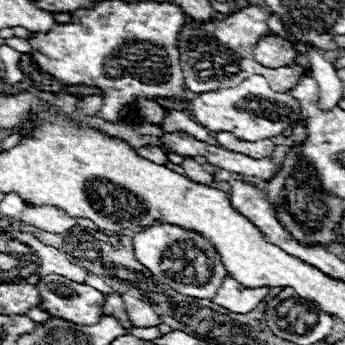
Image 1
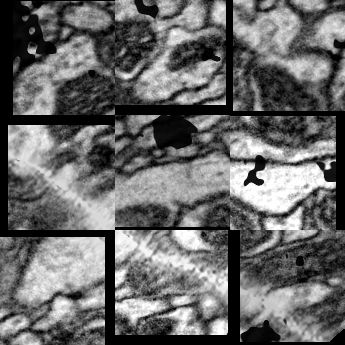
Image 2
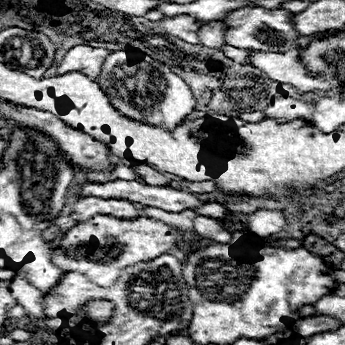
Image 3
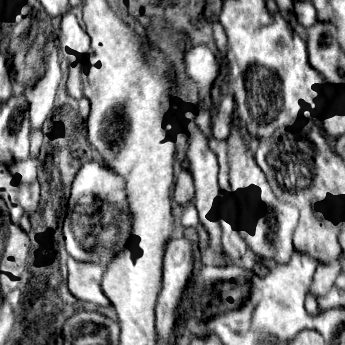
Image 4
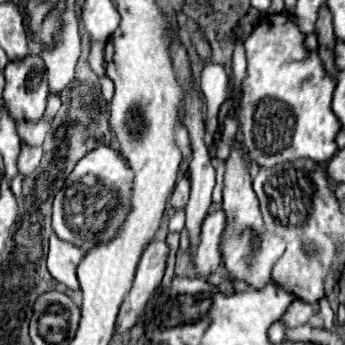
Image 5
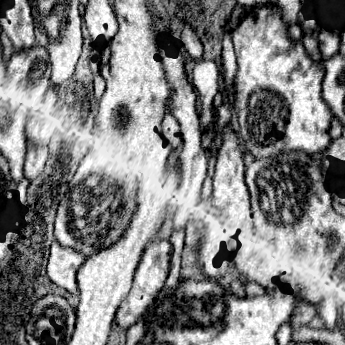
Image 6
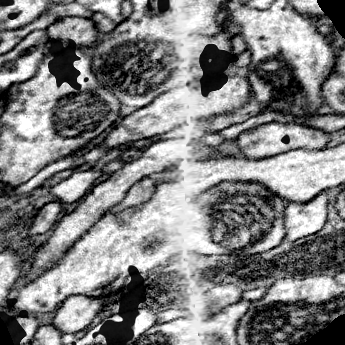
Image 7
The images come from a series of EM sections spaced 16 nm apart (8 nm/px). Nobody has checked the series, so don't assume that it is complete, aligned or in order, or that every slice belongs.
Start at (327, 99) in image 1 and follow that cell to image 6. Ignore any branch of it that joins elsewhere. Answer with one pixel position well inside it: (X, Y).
(305, 313)

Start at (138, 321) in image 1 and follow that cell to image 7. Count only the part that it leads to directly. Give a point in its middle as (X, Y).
(222, 295)

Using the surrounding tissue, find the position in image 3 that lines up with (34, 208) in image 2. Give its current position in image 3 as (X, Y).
(319, 226)

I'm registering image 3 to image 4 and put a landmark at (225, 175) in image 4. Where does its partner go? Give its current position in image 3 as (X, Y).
(158, 215)

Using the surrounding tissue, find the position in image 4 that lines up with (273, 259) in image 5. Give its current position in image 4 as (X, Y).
(291, 231)

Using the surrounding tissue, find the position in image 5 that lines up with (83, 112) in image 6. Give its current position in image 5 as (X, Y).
(94, 115)

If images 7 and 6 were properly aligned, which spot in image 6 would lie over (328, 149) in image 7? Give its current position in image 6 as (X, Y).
(113, 320)

